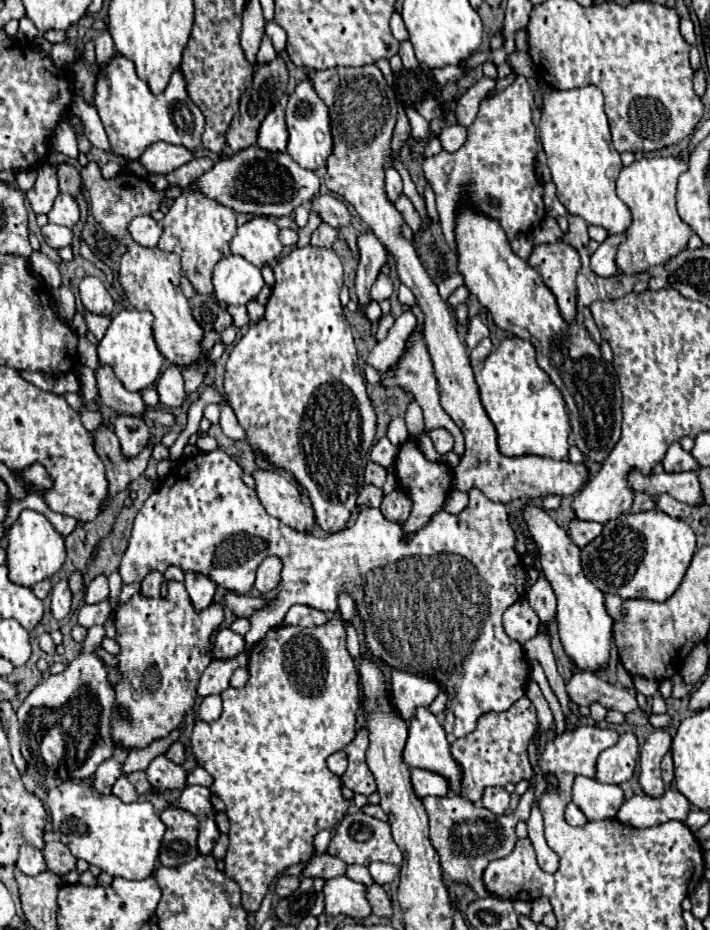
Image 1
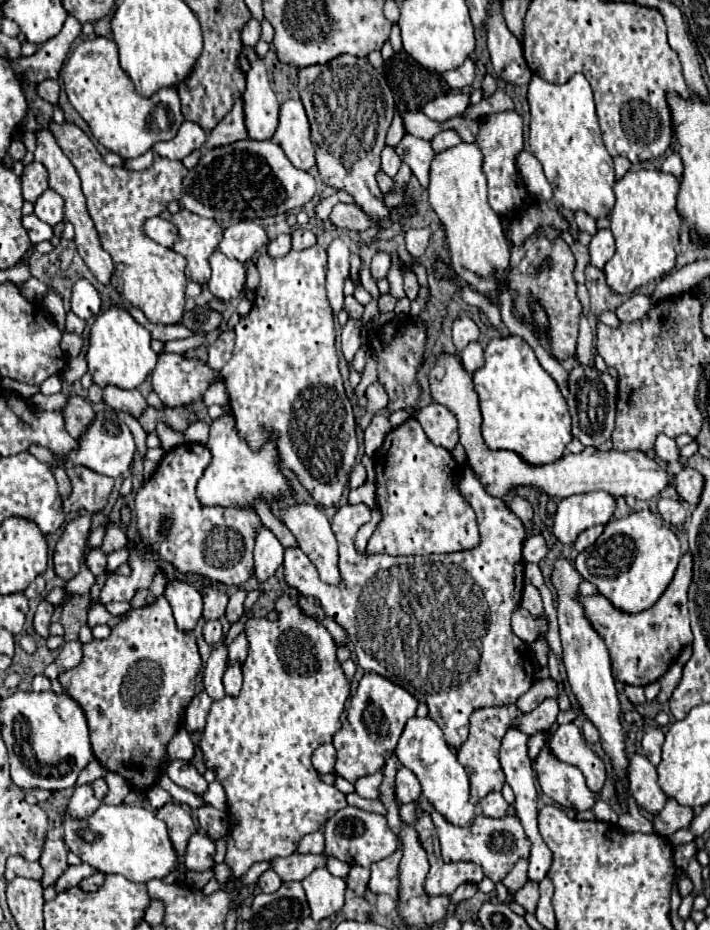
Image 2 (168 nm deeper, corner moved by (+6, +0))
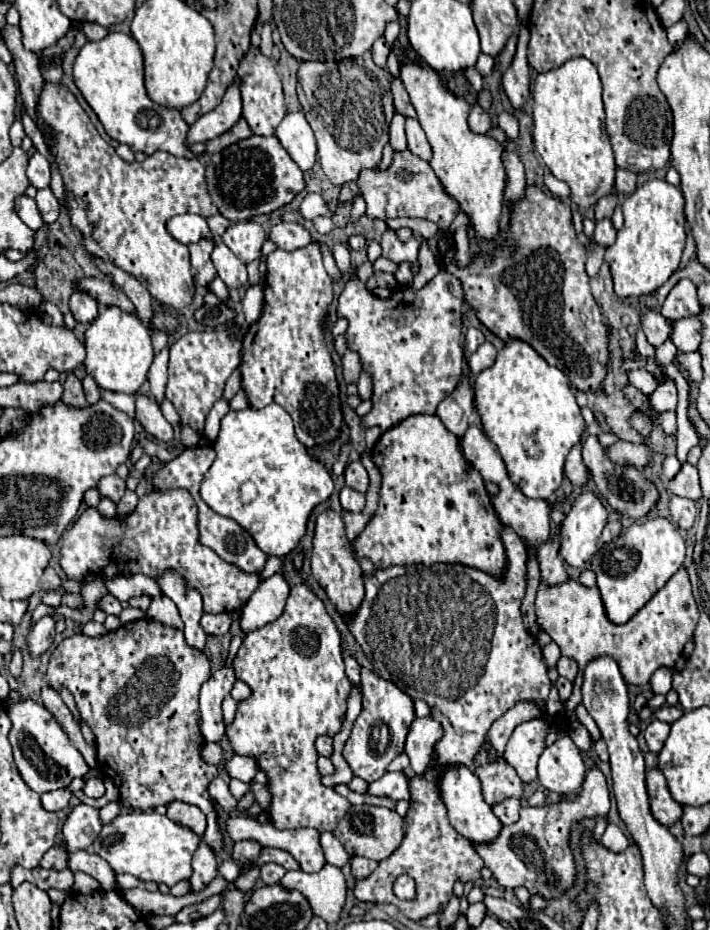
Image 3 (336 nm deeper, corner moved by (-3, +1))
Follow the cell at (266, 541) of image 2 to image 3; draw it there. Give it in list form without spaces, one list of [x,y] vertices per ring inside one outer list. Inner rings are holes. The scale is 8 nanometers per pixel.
[[[279,404],[263,410],[229,410],[221,420],[213,450],[217,456],[201,488],[205,504],[239,522],[267,556],[289,556],[305,534],[311,510],[333,492],[333,480],[325,466],[313,460],[297,440],[291,416]]]

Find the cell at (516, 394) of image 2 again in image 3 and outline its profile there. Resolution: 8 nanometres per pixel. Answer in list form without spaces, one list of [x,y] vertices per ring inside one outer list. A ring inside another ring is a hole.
[[[523,340],[507,342],[491,368],[475,380],[475,402],[487,438],[499,448],[509,478],[529,498],[547,500],[563,480],[563,464],[569,450],[579,444],[583,418],[567,376],[549,366]]]

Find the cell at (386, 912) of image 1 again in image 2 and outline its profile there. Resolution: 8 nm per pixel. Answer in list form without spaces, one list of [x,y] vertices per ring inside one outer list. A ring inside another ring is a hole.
[[[352,865],[348,877],[346,877],[346,885],[356,893],[356,895],[364,895],[366,891],[366,885],[368,885],[368,879],[370,879],[370,869],[366,867],[360,867],[360,865]]]

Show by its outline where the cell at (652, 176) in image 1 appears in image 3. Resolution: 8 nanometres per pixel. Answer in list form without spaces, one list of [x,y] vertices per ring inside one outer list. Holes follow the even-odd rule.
[[[647,180],[637,186],[623,202],[625,224],[617,234],[617,242],[605,250],[605,262],[611,266],[615,294],[621,298],[653,294],[679,268],[685,248],[685,216],[683,192],[665,180]]]

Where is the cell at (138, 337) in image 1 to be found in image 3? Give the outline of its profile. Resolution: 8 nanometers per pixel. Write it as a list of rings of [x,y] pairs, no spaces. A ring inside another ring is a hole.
[[[117,306],[105,308],[85,332],[85,370],[95,378],[95,382],[113,392],[137,394],[141,384],[147,380],[149,366],[153,362],[153,346],[149,328],[133,314],[123,312]]]

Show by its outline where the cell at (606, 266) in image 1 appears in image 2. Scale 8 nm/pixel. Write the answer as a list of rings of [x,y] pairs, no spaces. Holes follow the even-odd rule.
[[[600,229],[592,237],[588,249],[590,249],[590,265],[602,269],[606,265],[606,261],[614,255],[614,237],[612,237],[612,231],[610,229]]]

